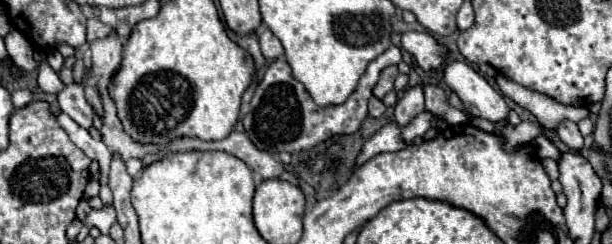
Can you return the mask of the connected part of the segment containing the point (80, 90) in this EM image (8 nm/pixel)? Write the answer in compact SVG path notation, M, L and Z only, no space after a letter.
M73 83L67 85L59 95L59 107L63 113L67 113L79 127L83 129L91 129L93 127L93 109L85 99L85 85L81 83Z

